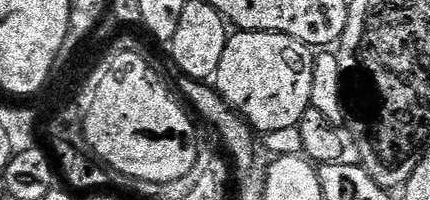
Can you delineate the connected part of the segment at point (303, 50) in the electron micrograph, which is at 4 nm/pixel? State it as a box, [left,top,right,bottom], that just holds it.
[214,30,317,134]

